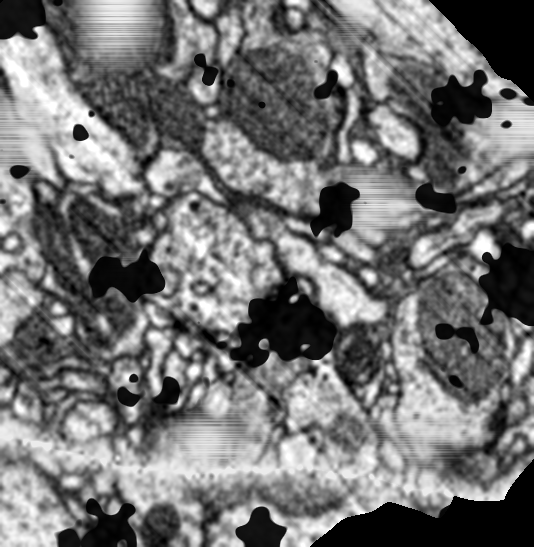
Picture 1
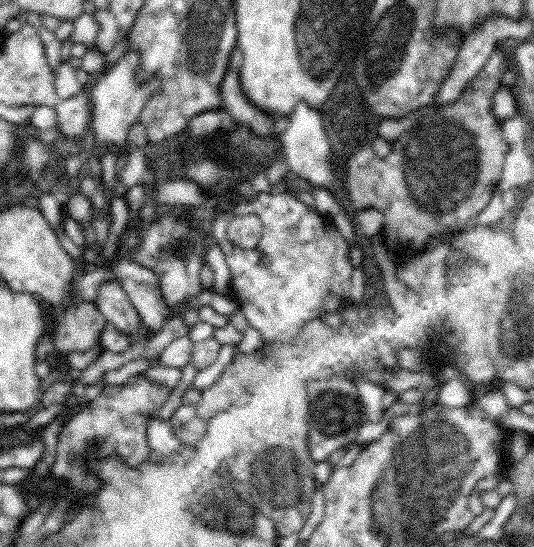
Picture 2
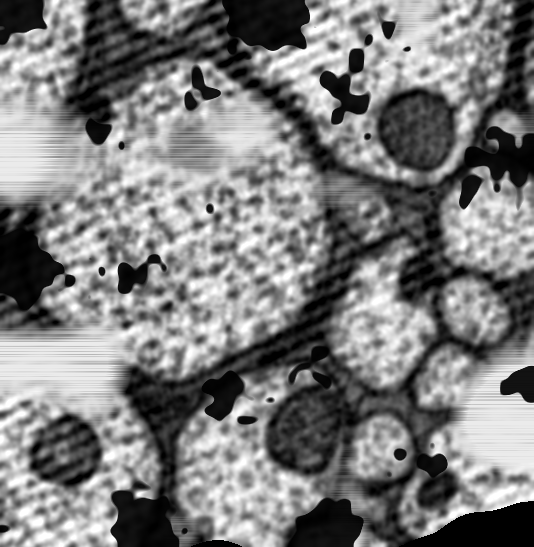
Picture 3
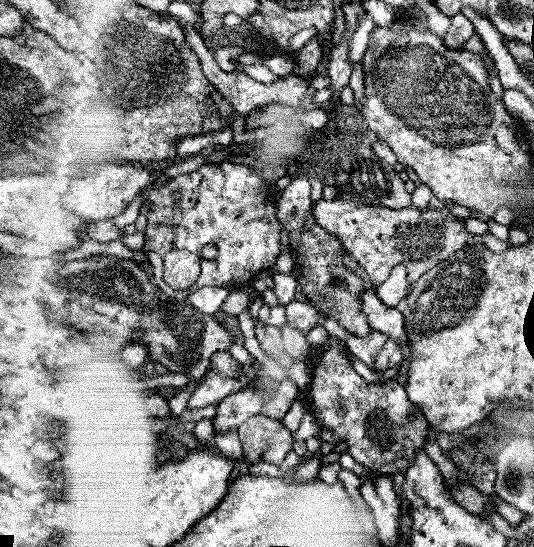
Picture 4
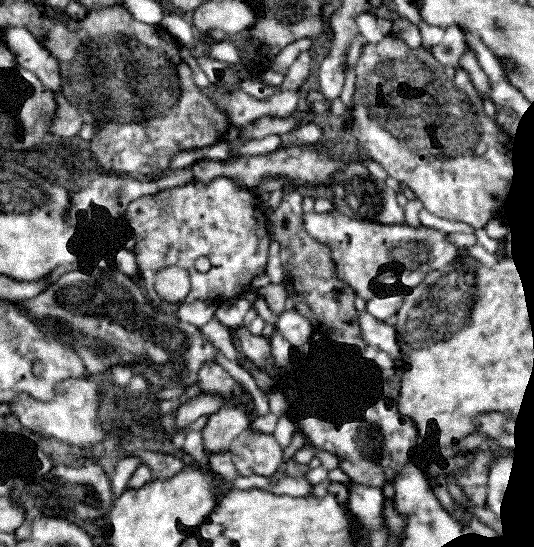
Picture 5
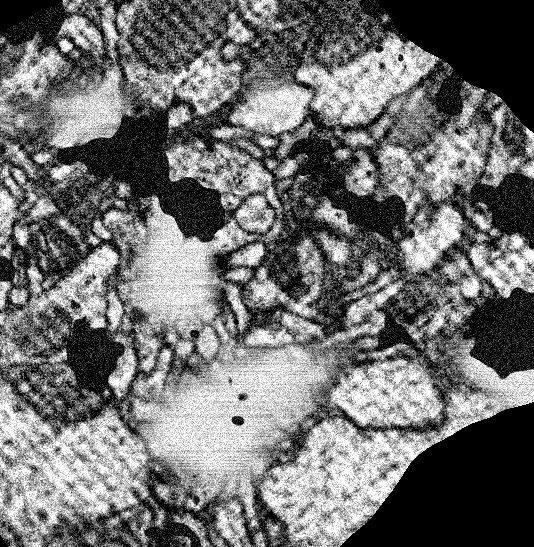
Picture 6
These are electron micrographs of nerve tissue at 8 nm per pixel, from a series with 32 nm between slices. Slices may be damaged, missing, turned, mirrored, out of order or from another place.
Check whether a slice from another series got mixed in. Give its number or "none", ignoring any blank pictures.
3

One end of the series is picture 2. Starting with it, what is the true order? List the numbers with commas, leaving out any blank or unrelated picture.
2, 6, 4, 5, 1

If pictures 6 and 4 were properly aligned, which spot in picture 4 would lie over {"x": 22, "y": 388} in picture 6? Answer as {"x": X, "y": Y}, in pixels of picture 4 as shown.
{"x": 471, "y": 271}

